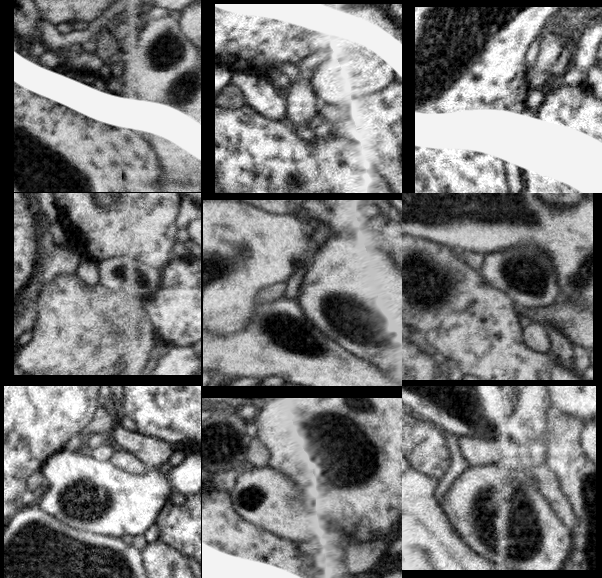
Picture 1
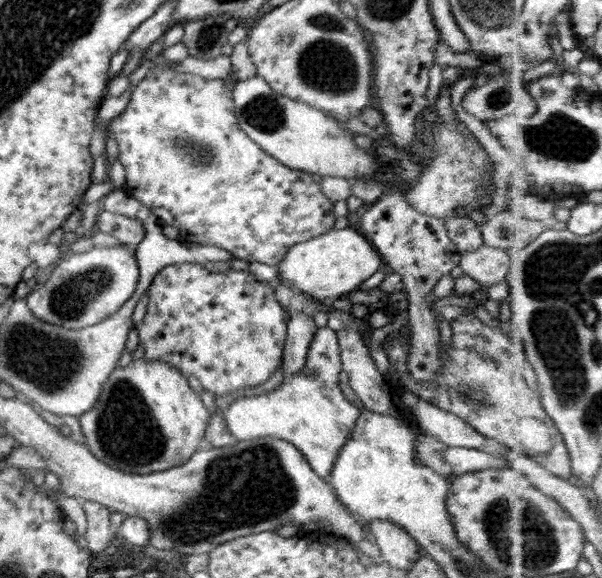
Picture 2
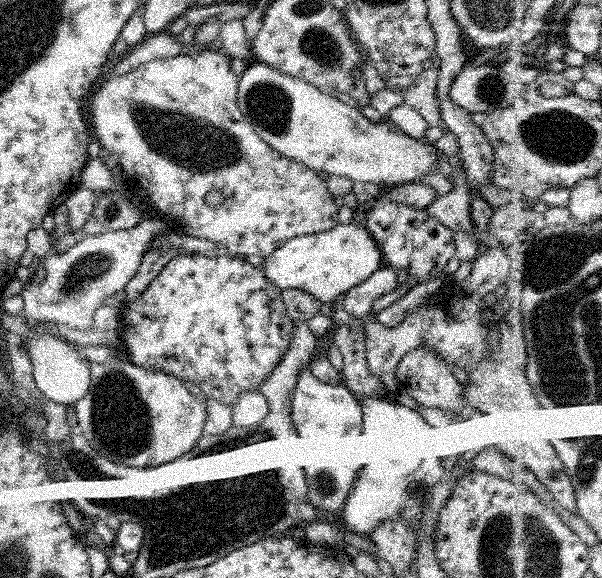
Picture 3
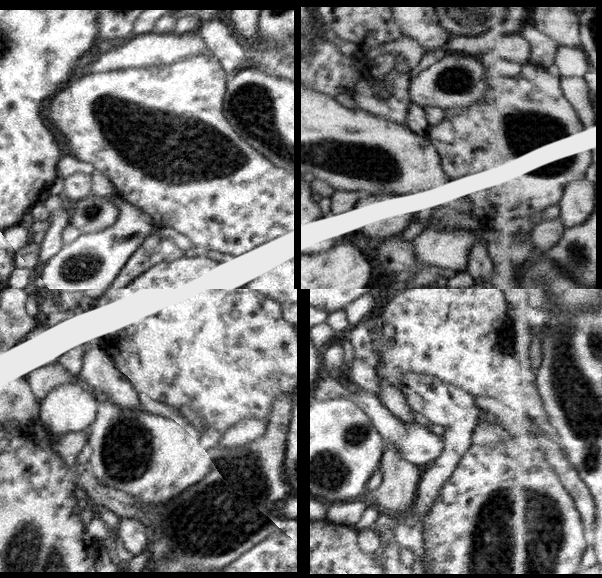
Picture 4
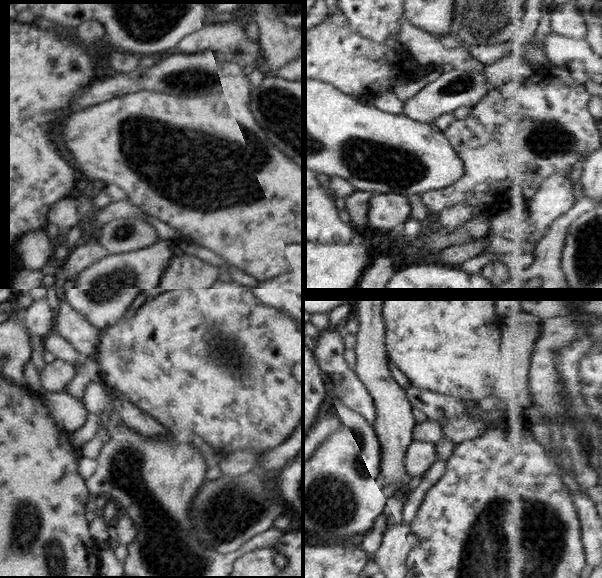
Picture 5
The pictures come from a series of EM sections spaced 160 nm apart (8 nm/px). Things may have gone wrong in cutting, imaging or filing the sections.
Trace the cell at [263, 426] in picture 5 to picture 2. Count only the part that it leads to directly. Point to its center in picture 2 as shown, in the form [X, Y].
[227, 329]

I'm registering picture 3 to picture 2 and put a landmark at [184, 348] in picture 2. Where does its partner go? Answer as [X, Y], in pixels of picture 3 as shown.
[182, 332]

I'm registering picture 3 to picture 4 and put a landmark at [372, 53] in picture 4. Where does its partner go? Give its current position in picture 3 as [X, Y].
[392, 60]

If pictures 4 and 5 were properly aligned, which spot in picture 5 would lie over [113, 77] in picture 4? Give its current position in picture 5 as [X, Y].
[146, 98]

